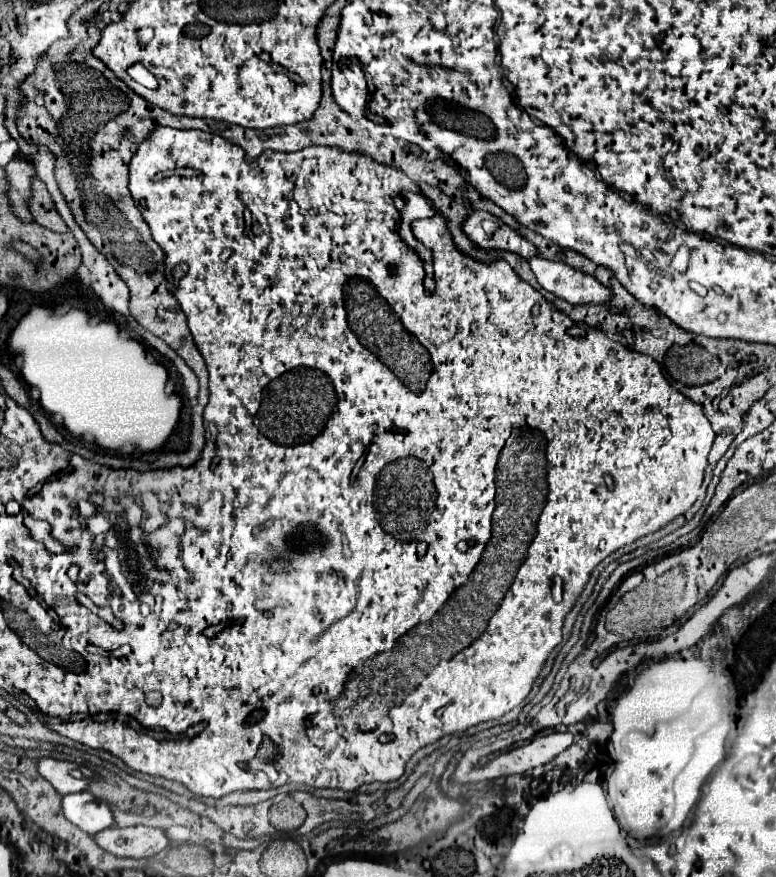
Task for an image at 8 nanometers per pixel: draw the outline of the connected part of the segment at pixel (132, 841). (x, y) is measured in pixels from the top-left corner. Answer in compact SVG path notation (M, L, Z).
M113 826L95 834L95 840L103 850L121 858L151 858L171 844L165 830L151 826Z

